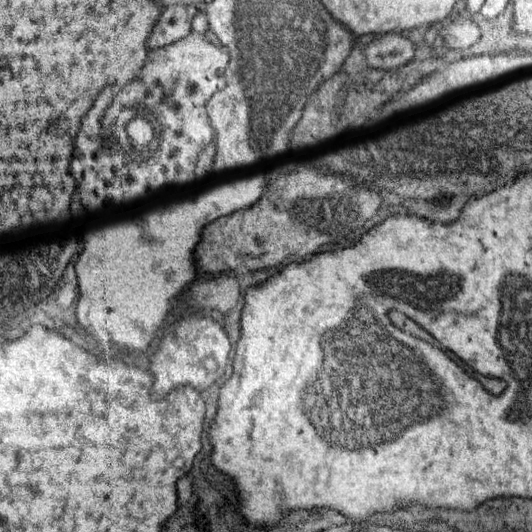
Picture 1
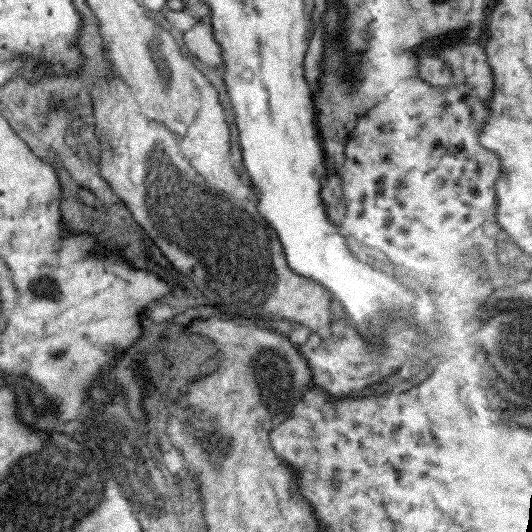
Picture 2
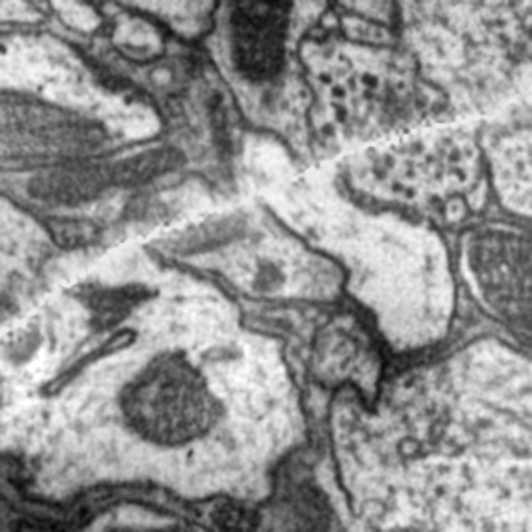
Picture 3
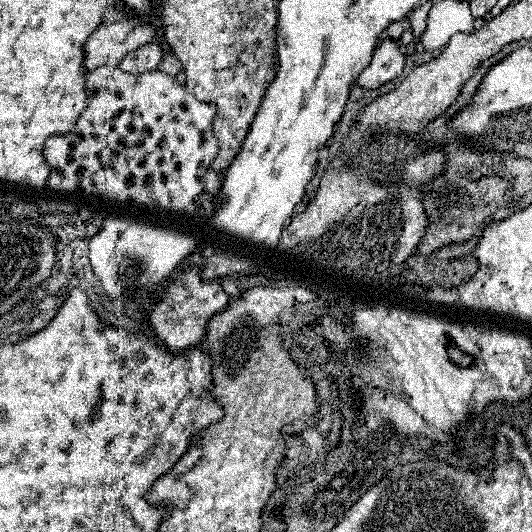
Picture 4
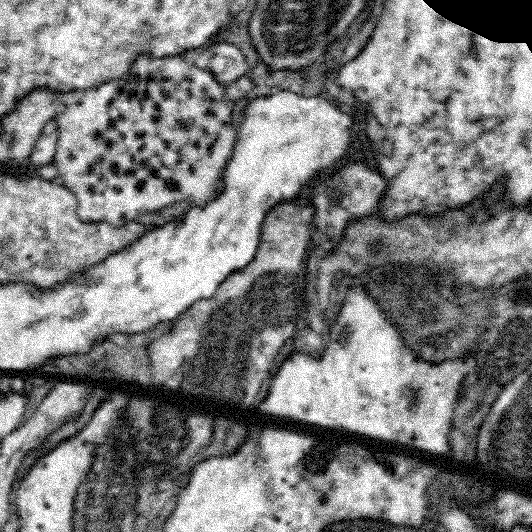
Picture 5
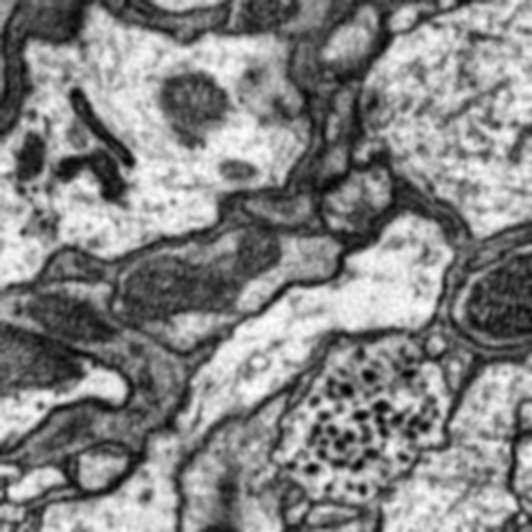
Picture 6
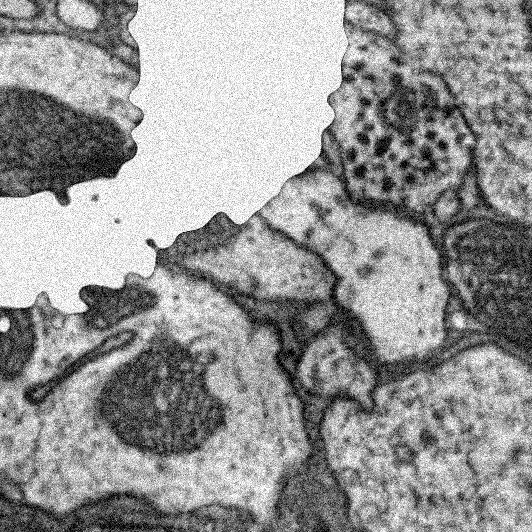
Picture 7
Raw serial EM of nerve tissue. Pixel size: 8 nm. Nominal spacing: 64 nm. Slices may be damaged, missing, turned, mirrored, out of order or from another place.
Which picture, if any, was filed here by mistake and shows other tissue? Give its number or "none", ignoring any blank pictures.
none

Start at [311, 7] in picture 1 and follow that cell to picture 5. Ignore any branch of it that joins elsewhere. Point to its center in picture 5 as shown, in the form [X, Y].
[2, 226]

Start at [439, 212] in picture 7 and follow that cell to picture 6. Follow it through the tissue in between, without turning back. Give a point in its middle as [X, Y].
[435, 344]

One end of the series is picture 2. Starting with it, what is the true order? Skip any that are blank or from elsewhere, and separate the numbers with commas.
2, 4, 5, 6, 3, 7, 1

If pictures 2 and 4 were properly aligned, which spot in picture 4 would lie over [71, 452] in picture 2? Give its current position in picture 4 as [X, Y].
[421, 463]

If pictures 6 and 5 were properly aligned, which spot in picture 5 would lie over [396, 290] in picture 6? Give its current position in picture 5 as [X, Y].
[275, 141]

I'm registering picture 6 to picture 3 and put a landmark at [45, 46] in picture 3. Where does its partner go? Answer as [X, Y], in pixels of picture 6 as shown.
[12, 444]

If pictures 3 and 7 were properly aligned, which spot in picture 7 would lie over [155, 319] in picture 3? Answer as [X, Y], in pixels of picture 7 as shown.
[148, 322]

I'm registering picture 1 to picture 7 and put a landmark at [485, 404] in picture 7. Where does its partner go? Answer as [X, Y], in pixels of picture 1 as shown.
[42, 392]

